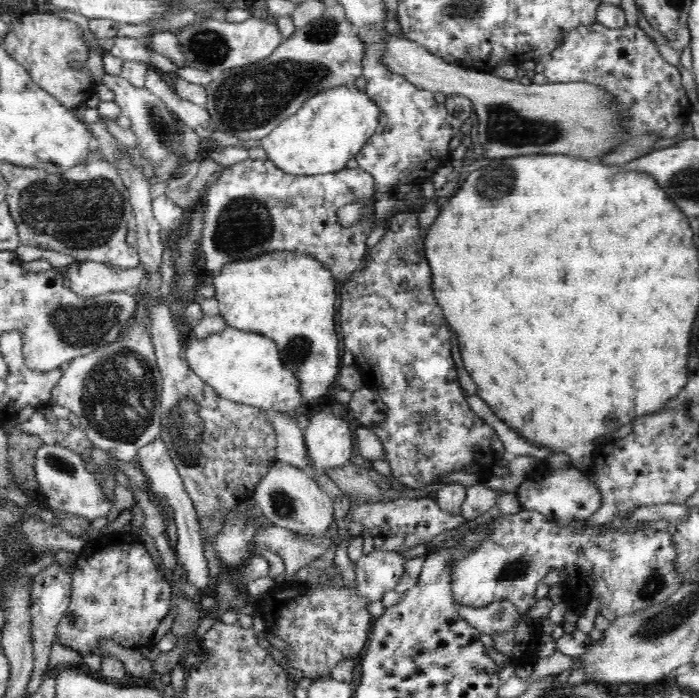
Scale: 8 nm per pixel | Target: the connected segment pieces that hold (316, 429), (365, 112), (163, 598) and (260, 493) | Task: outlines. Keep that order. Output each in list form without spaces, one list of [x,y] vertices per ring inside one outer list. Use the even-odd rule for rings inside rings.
[[[338,404],[314,408],[312,412],[304,436],[308,456],[320,472],[324,472],[324,468],[348,464],[352,450],[356,450],[356,432],[350,428],[350,422],[344,416],[346,412]]]
[[[340,86],[306,100],[294,116],[286,118],[262,140],[262,148],[266,150],[268,160],[292,178],[338,174],[340,170],[346,170],[348,160],[362,152],[376,134],[378,124],[380,108],[370,96],[356,86]]]
[[[110,532],[110,534],[98,534],[94,540],[86,546],[86,550],[78,556],[78,566],[72,572],[72,602],[66,610],[66,618],[62,618],[58,626],[58,640],[56,644],[70,648],[78,654],[94,654],[98,650],[100,640],[114,640],[126,648],[140,650],[142,646],[150,646],[152,638],[160,626],[160,622],[168,616],[172,608],[172,582],[166,582],[162,578],[162,572],[154,566],[152,556],[144,548],[144,542],[140,536],[124,532]]]
[[[276,460],[270,466],[270,472],[262,482],[256,486],[254,500],[258,502],[260,512],[274,524],[288,528],[300,536],[304,534],[314,534],[314,536],[324,536],[330,530],[330,524],[334,522],[334,508],[332,502],[334,498],[318,486],[318,480],[314,480],[310,474],[306,474],[302,468],[294,464],[286,464],[282,460]]]

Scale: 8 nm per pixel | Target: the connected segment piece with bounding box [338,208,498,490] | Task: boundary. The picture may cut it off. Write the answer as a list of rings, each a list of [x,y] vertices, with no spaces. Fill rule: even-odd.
[[[396,210],[384,238],[368,254],[368,266],[342,284],[338,292],[342,300],[340,326],[344,344],[354,354],[354,364],[362,372],[364,386],[376,392],[388,406],[386,420],[376,424],[372,430],[384,444],[386,462],[390,462],[392,476],[410,490],[424,490],[428,484],[440,482],[440,478],[450,472],[466,472],[474,478],[474,482],[482,482],[492,476],[492,468],[498,460],[498,454],[490,448],[494,428],[472,410],[470,402],[466,402],[468,396],[462,390],[460,370],[452,350],[452,330],[446,324],[444,310],[434,294],[434,274],[426,256],[426,238],[428,232],[420,228],[418,210]],[[434,356],[446,358],[448,366],[442,368],[440,374],[416,374],[416,364]]]

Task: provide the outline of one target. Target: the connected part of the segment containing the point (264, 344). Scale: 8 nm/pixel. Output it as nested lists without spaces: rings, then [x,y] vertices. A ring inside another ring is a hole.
[[[226,328],[206,338],[192,338],[184,346],[184,360],[192,374],[196,374],[206,386],[210,386],[218,398],[236,402],[240,406],[252,406],[266,412],[292,412],[302,408],[298,378],[282,364],[276,342],[262,334],[252,334],[236,328]]]

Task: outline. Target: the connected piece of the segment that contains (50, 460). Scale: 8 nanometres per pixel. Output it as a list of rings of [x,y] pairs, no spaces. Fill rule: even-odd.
[[[42,446],[36,452],[36,478],[46,496],[48,508],[54,512],[68,512],[88,520],[106,516],[112,508],[112,502],[102,492],[102,486],[96,482],[94,474],[86,470],[86,460],[82,454],[64,448],[64,446]]]

